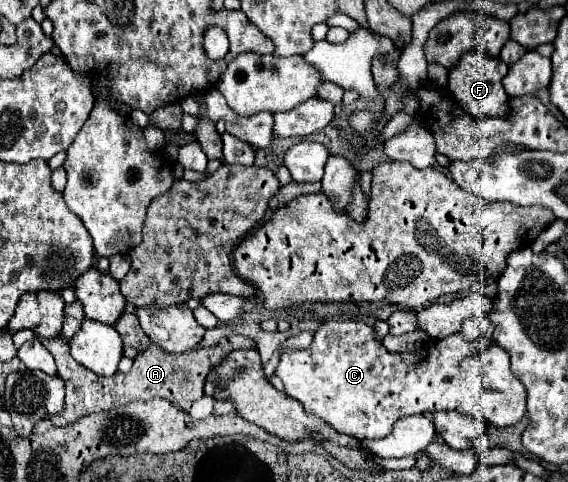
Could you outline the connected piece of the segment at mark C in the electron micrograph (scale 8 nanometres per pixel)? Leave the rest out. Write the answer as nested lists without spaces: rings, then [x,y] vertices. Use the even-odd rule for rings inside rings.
[[[328,321],[324,323],[316,335],[314,343],[302,351],[286,351],[280,357],[280,365],[276,375],[284,383],[284,393],[302,403],[308,415],[316,415],[334,427],[342,435],[364,439],[384,439],[394,423],[400,417],[416,415],[416,413],[434,413],[434,411],[454,411],[458,403],[458,383],[460,383],[460,361],[472,353],[486,349],[490,341],[482,337],[476,343],[468,343],[462,333],[456,333],[446,339],[430,341],[430,349],[420,349],[414,353],[388,353],[382,343],[374,339],[372,327],[362,321]],[[402,357],[418,357],[416,369],[400,371]]]

